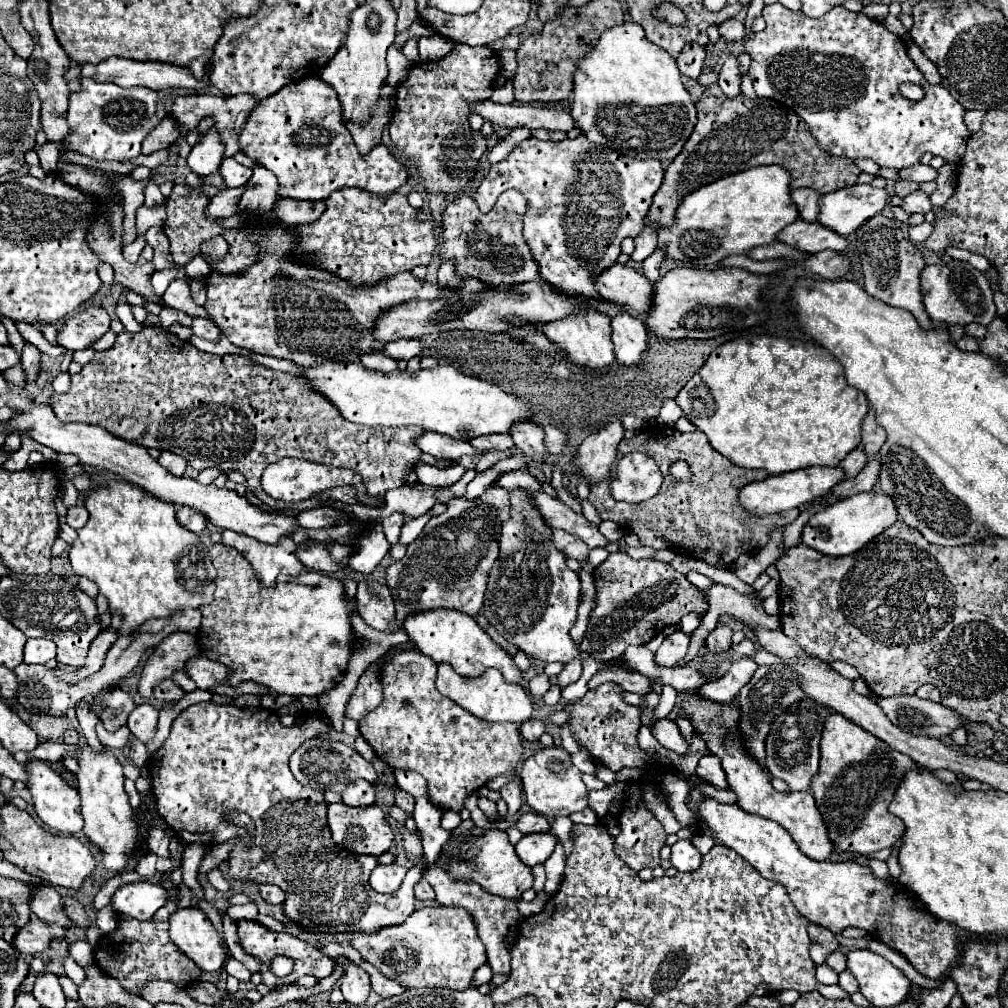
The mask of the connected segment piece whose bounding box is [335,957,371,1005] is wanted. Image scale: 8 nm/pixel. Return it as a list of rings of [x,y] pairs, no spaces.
[[[339,957],[335,961],[345,965],[345,975],[341,979],[341,991],[345,995],[345,1001],[351,1003],[351,1005],[363,1005],[367,995],[369,995],[369,991],[371,991],[367,971],[363,971],[359,965],[351,963],[345,957]]]

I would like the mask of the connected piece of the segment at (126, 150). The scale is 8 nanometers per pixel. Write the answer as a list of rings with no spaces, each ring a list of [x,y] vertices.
[[[81,79],[81,87],[83,91],[71,93],[69,99],[67,121],[73,133],[65,139],[65,145],[97,161],[135,159],[141,153],[141,141],[163,117],[167,117],[165,107],[153,89],[123,89],[115,83],[99,83],[95,79]]]

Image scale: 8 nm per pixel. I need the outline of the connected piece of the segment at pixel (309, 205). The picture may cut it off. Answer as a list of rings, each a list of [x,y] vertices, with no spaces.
[[[279,199],[273,207],[275,215],[287,225],[313,223],[321,217],[325,209],[323,201],[297,201],[297,199]]]

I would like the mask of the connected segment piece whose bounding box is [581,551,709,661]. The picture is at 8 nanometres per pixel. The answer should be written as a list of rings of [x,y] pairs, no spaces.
[[[609,553],[609,557],[593,571],[595,579],[595,607],[589,615],[589,629],[583,637],[581,651],[589,653],[595,661],[609,661],[617,655],[621,655],[629,645],[645,645],[651,637],[663,631],[665,625],[677,625],[683,615],[687,613],[699,613],[701,617],[707,613],[709,605],[703,601],[701,591],[687,581],[685,575],[673,571],[669,563],[661,563],[655,559],[631,559],[627,553]]]

